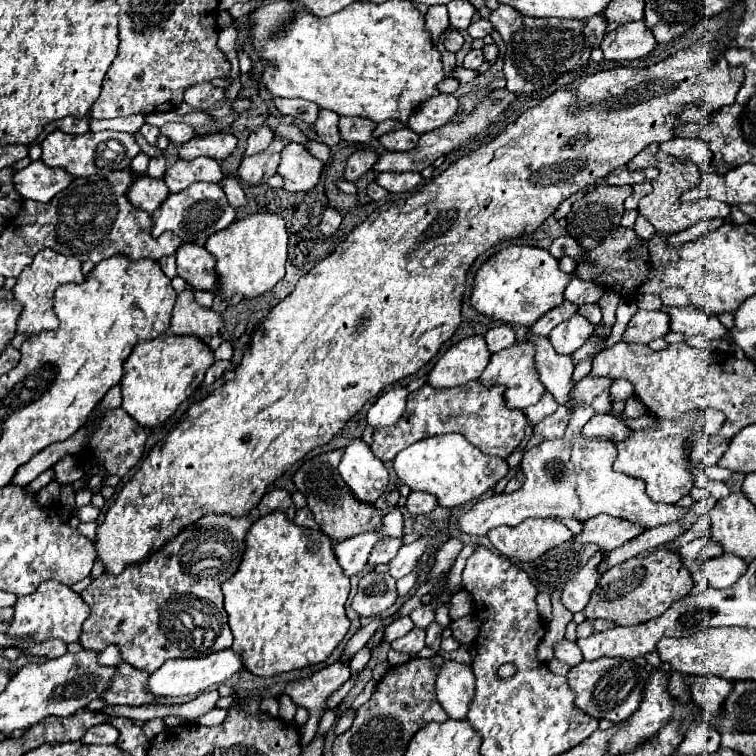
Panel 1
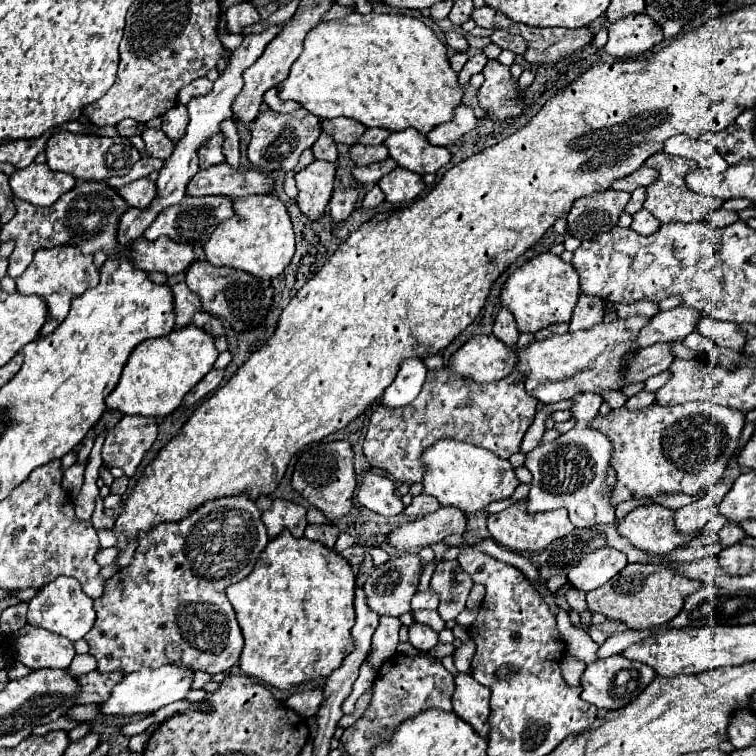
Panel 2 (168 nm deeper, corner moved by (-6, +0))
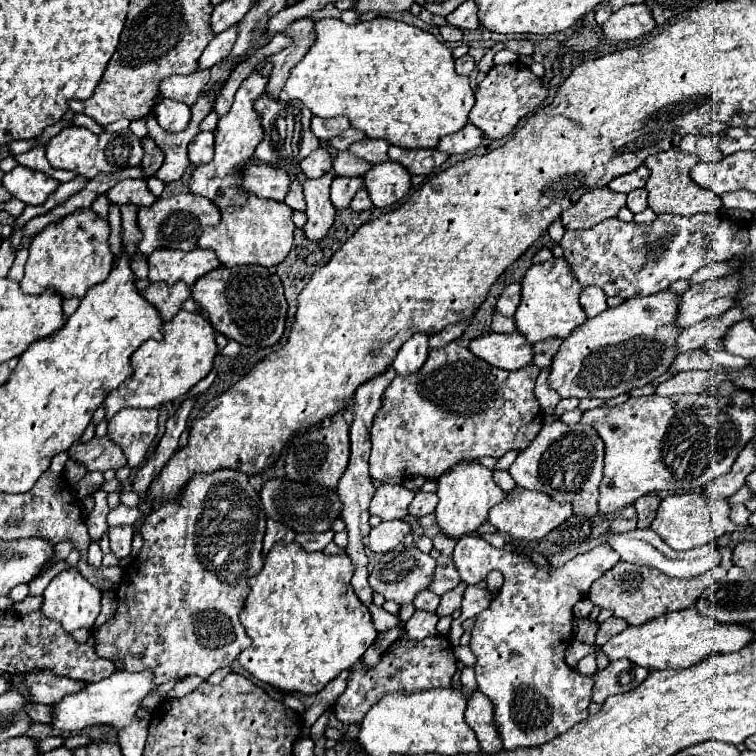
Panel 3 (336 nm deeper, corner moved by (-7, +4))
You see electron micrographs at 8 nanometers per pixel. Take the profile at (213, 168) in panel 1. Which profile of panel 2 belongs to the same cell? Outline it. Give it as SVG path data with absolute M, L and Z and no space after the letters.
M227 162L199 170L187 184L187 196L221 194L229 198L243 198L251 194L267 194L273 182L257 170L235 170Z

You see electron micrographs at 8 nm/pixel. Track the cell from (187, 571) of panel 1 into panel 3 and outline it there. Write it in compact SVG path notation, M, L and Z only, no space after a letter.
M216 470L210 474L196 474L194 478L190 478L188 486L184 486L184 490L180 492L180 498L174 502L166 502L160 508L152 510L150 516L144 520L142 526L142 538L144 538L144 546L138 554L138 558L134 558L128 566L126 572L122 576L122 582L116 588L116 600L118 600L118 610L114 614L114 618L110 622L106 622L104 626L94 630L94 638L96 638L96 652L102 658L108 660L116 660L120 658L124 662L124 670L128 672L142 672L144 668L152 670L152 674L156 676L156 684L164 684L170 680L182 680L186 676L200 676L200 678L208 678L214 670L230 666L236 656L250 646L250 638L244 632L244 626L240 624L240 612L246 604L246 596L250 592L248 588L248 578L256 576L264 564L262 560L262 538L264 538L264 530L266 530L266 516L264 516L264 508L260 504L260 496L258 492L248 484L248 474L238 472L238 470Z

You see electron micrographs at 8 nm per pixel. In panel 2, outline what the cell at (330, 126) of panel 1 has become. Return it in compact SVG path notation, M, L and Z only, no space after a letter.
M321 132L321 136L313 144L313 154L315 154L315 160L337 162L337 144L331 142L331 136L327 136L325 132Z

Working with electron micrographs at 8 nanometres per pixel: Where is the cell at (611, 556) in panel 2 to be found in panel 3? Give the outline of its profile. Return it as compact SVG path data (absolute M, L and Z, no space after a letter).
M480 536L458 540L454 548L454 562L462 576L462 582L480 582L486 578L490 570L500 570L506 580L503 582L500 596L496 596L490 602L490 606L482 614L478 614L476 624L472 628L472 640L470 640L470 650L478 658L474 666L478 690L486 694L494 704L494 720L498 724L498 732L502 736L506 750L546 744L552 738L560 736L562 732L570 730L574 724L588 718L588 704L590 704L594 680L590 676L578 674L564 662L564 652L570 646L572 628L574 628L572 606L578 600L586 598L592 582L598 580L604 572L608 572L618 560L620 560L618 552L600 544L588 550L586 554L578 554L562 568L552 568L552 566L544 568L544 566L536 566L526 556L498 550Z

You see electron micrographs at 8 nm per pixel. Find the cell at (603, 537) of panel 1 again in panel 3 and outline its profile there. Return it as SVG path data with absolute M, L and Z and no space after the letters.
M704 492L676 494L660 502L656 520L652 522L652 530L664 542L668 542L674 550L690 550L690 548L708 544L724 534L744 532L748 528L748 526L740 528L738 524L732 524L732 520L728 518L728 510L730 510L728 500L704 500Z

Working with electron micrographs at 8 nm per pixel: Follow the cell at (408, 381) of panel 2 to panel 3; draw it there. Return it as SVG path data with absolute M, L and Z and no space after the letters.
M416 332L410 340L402 344L392 366L396 368L398 374L412 374L422 368L426 358L428 358L428 336L424 332Z

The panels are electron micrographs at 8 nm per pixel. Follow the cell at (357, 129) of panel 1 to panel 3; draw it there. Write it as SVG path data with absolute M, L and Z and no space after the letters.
M314 116L310 128L312 128L312 132L314 132L314 136L316 136L318 140L326 142L326 140L338 136L340 132L348 130L350 124L348 124L348 118L344 120L344 116L336 116L336 118L316 118L316 116Z

